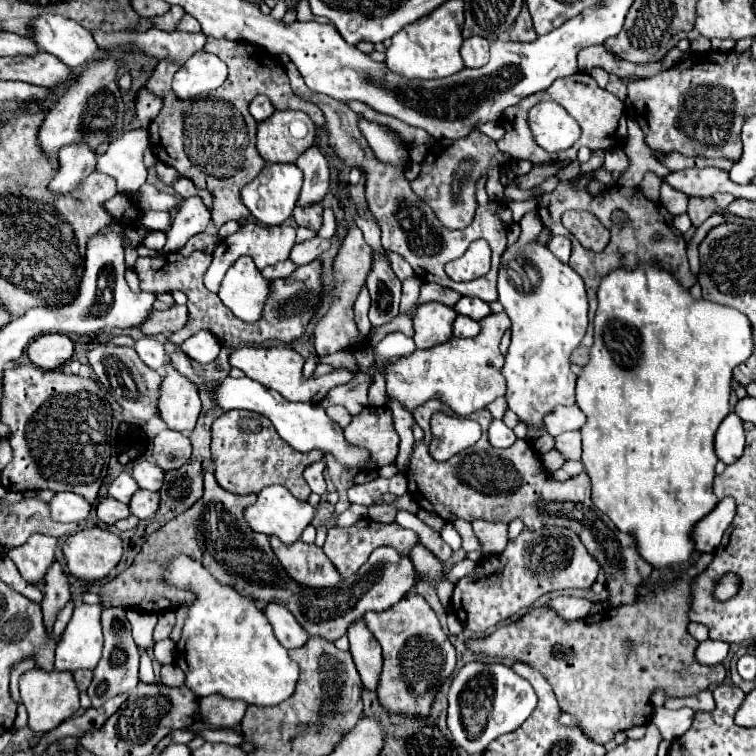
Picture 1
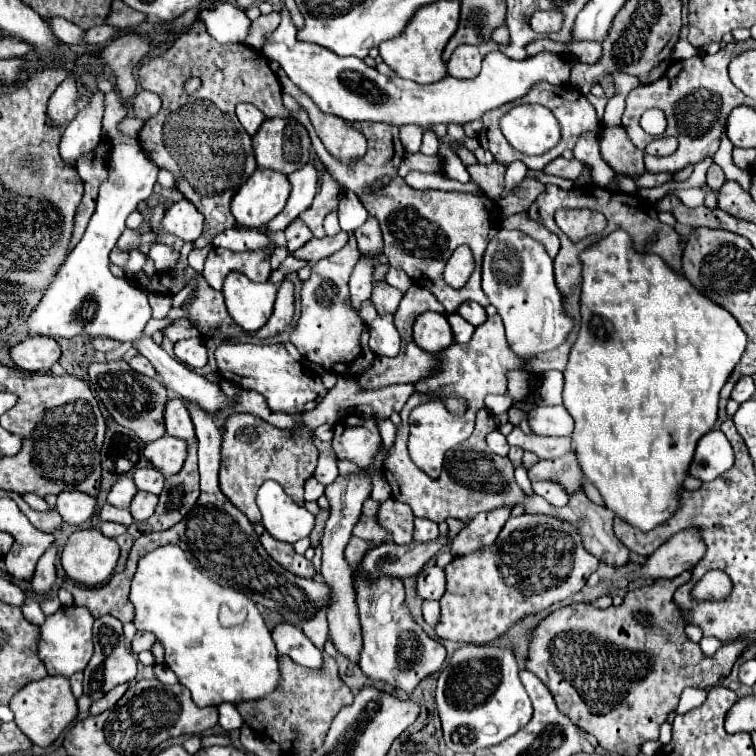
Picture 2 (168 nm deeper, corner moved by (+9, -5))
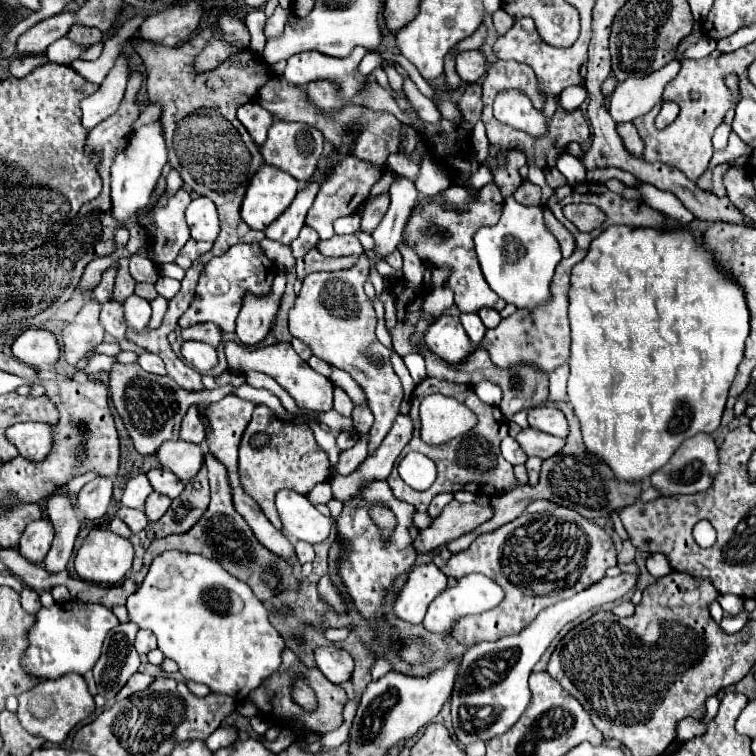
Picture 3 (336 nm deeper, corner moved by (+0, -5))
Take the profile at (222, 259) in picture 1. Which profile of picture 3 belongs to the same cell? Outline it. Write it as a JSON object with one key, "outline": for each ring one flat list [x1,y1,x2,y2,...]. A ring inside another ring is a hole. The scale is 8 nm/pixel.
{"outline":[[237,243,233,245,227,253,213,257,199,279,195,297,189,305,189,309,181,315,179,325,181,327,191,327,195,323,205,323,211,321,217,327,221,327,223,331,235,331,235,319,237,313,241,309,241,299,247,291,255,293,255,295,263,295,271,289,271,283,277,275,277,267,271,259,265,257,265,253,261,251,259,243]]}

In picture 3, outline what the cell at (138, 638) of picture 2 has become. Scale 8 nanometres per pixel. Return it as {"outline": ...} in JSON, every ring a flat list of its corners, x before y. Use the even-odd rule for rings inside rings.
{"outline":[[139,629,137,633,137,639,135,639,135,649,137,653,149,653,151,649,157,649,157,639,153,637,153,633,145,631,145,629]]}

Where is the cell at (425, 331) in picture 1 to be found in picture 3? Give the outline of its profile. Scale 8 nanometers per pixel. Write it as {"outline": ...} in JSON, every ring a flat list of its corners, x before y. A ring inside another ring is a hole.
{"outline":[[441,315,429,325,425,333,425,345,447,363,463,361,473,349,459,317,449,315]]}

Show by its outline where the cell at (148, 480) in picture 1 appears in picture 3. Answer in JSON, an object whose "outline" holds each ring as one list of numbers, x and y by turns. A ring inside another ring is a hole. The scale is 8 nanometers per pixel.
{"outline":[[151,469,147,473,147,479,151,481,151,487,157,493,163,493,163,495,167,495,171,499,175,499,185,487,185,483,175,473,171,473,169,469]]}

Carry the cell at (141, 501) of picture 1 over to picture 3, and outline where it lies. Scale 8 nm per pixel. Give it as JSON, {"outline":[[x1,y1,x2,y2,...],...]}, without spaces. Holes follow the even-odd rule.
{"outline":[[151,493,147,497,147,503,145,503,145,515,149,521,157,521,161,515,165,515,165,511,169,509,169,503,171,499,167,495,161,495,161,493]]}

